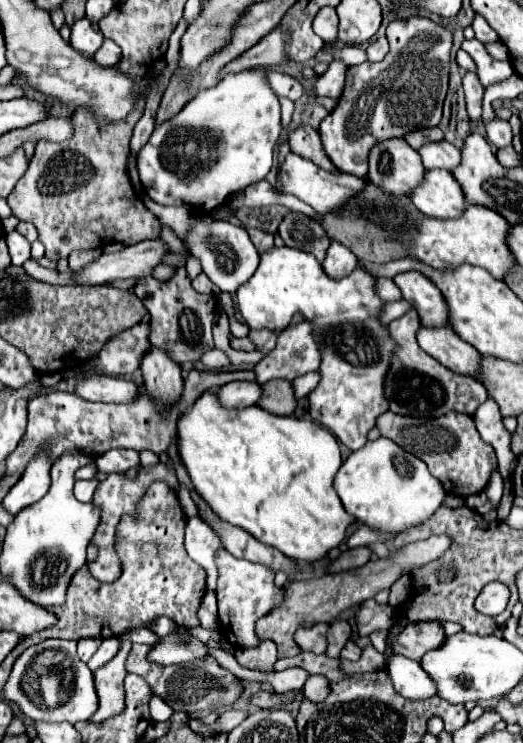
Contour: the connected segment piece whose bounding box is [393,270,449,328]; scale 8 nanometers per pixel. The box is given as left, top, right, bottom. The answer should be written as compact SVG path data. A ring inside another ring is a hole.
M411 270L397 274L395 284L401 288L403 298L417 310L421 324L427 328L449 326L449 308L441 290L421 272Z

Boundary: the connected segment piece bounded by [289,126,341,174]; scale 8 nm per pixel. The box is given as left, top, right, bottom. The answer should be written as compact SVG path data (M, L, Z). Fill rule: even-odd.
M301 126L295 128L293 134L289 134L289 144L291 144L291 152L299 154L301 158L311 160L313 164L317 164L319 168L327 170L327 172L337 172L341 174L329 160L329 156L323 150L323 144L319 148L319 132L313 130L311 126Z

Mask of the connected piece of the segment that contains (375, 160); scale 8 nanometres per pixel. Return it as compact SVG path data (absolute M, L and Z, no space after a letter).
M391 138L377 144L369 154L371 184L383 188L391 196L409 196L423 182L425 166L403 138Z

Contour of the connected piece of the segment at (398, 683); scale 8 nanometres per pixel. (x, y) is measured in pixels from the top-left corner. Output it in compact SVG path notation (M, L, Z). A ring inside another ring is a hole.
M395 654L389 664L389 674L393 678L395 690L407 700L427 700L437 696L435 682L431 676L427 676L419 662Z

